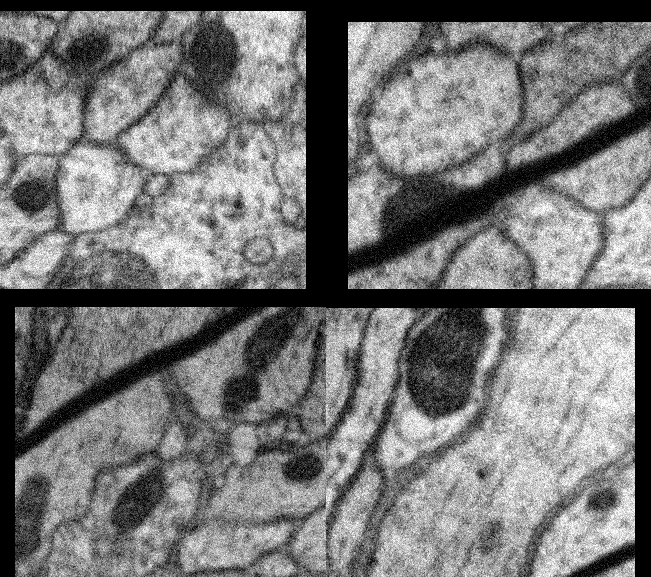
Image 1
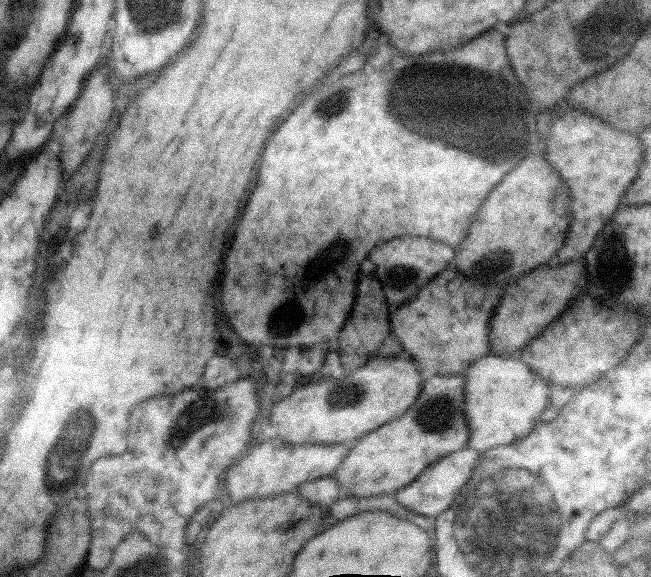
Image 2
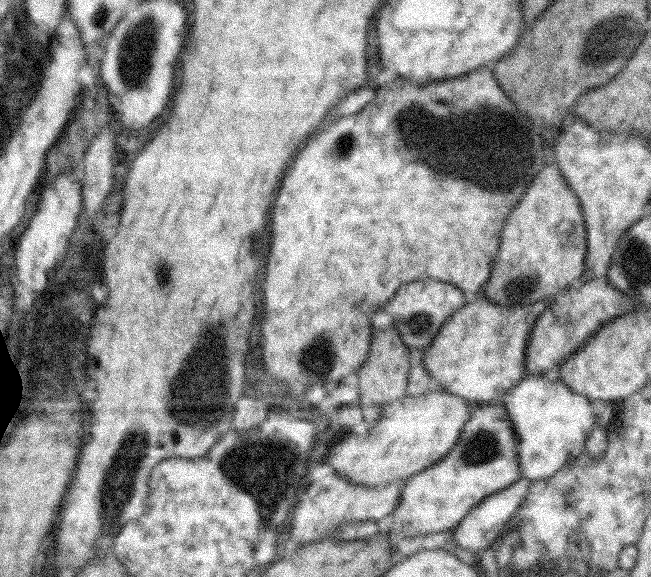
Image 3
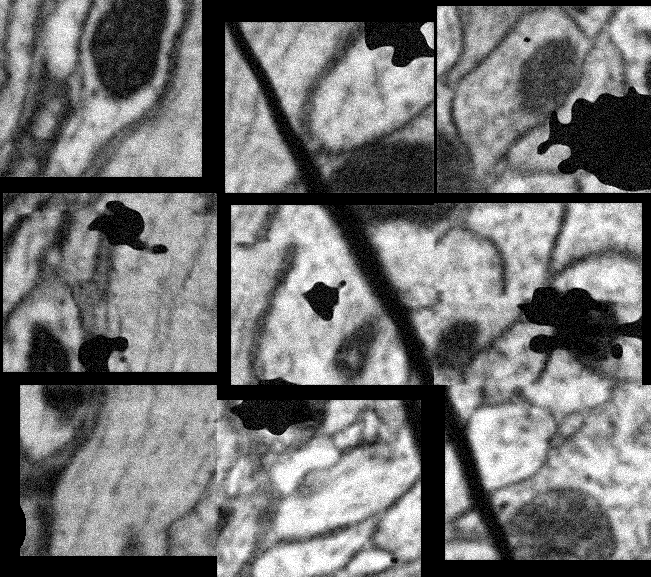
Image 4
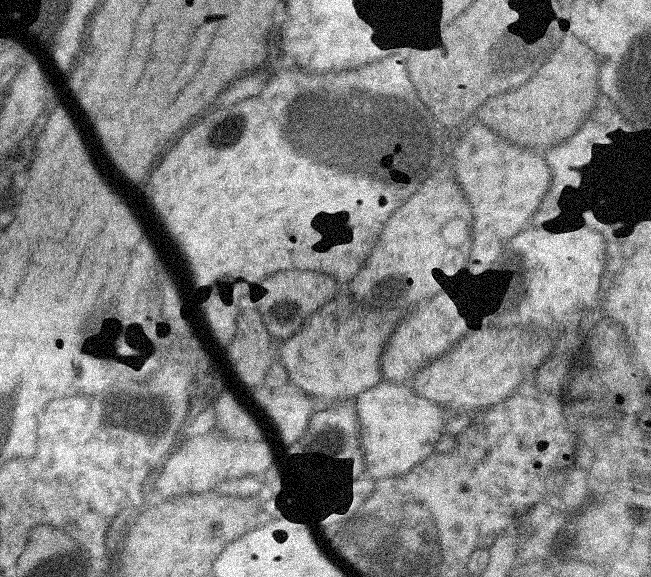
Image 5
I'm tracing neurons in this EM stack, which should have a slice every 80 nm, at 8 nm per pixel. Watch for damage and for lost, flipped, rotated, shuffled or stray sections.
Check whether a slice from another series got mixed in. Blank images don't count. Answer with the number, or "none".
none

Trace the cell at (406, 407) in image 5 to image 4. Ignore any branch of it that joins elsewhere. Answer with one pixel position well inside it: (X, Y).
(508, 440)

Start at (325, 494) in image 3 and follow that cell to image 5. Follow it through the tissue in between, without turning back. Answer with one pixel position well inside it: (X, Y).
(201, 463)

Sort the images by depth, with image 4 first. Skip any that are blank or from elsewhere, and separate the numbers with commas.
4, 1, 2, 5, 3

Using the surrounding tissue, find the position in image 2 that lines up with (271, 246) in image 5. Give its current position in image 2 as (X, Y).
(393, 210)

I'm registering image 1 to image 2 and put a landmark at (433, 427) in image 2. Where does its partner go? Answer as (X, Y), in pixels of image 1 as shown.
(37, 205)

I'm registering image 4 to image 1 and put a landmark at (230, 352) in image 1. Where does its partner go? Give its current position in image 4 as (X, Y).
(329, 359)

